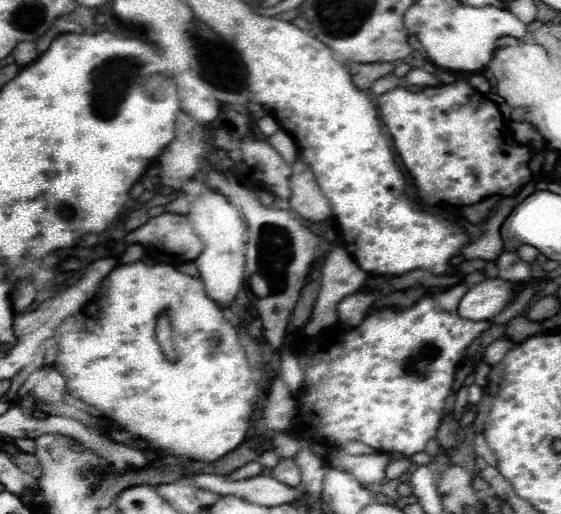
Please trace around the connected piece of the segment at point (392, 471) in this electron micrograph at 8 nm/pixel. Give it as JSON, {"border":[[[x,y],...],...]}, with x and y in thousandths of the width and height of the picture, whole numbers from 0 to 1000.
{"border":[[[701,895],[701,899],[693,899],[693,907],[690,907],[690,914],[686,914],[686,926],[690,926],[693,934],[697,934],[697,930],[711,930],[729,907],[733,907],[729,895]]]}

